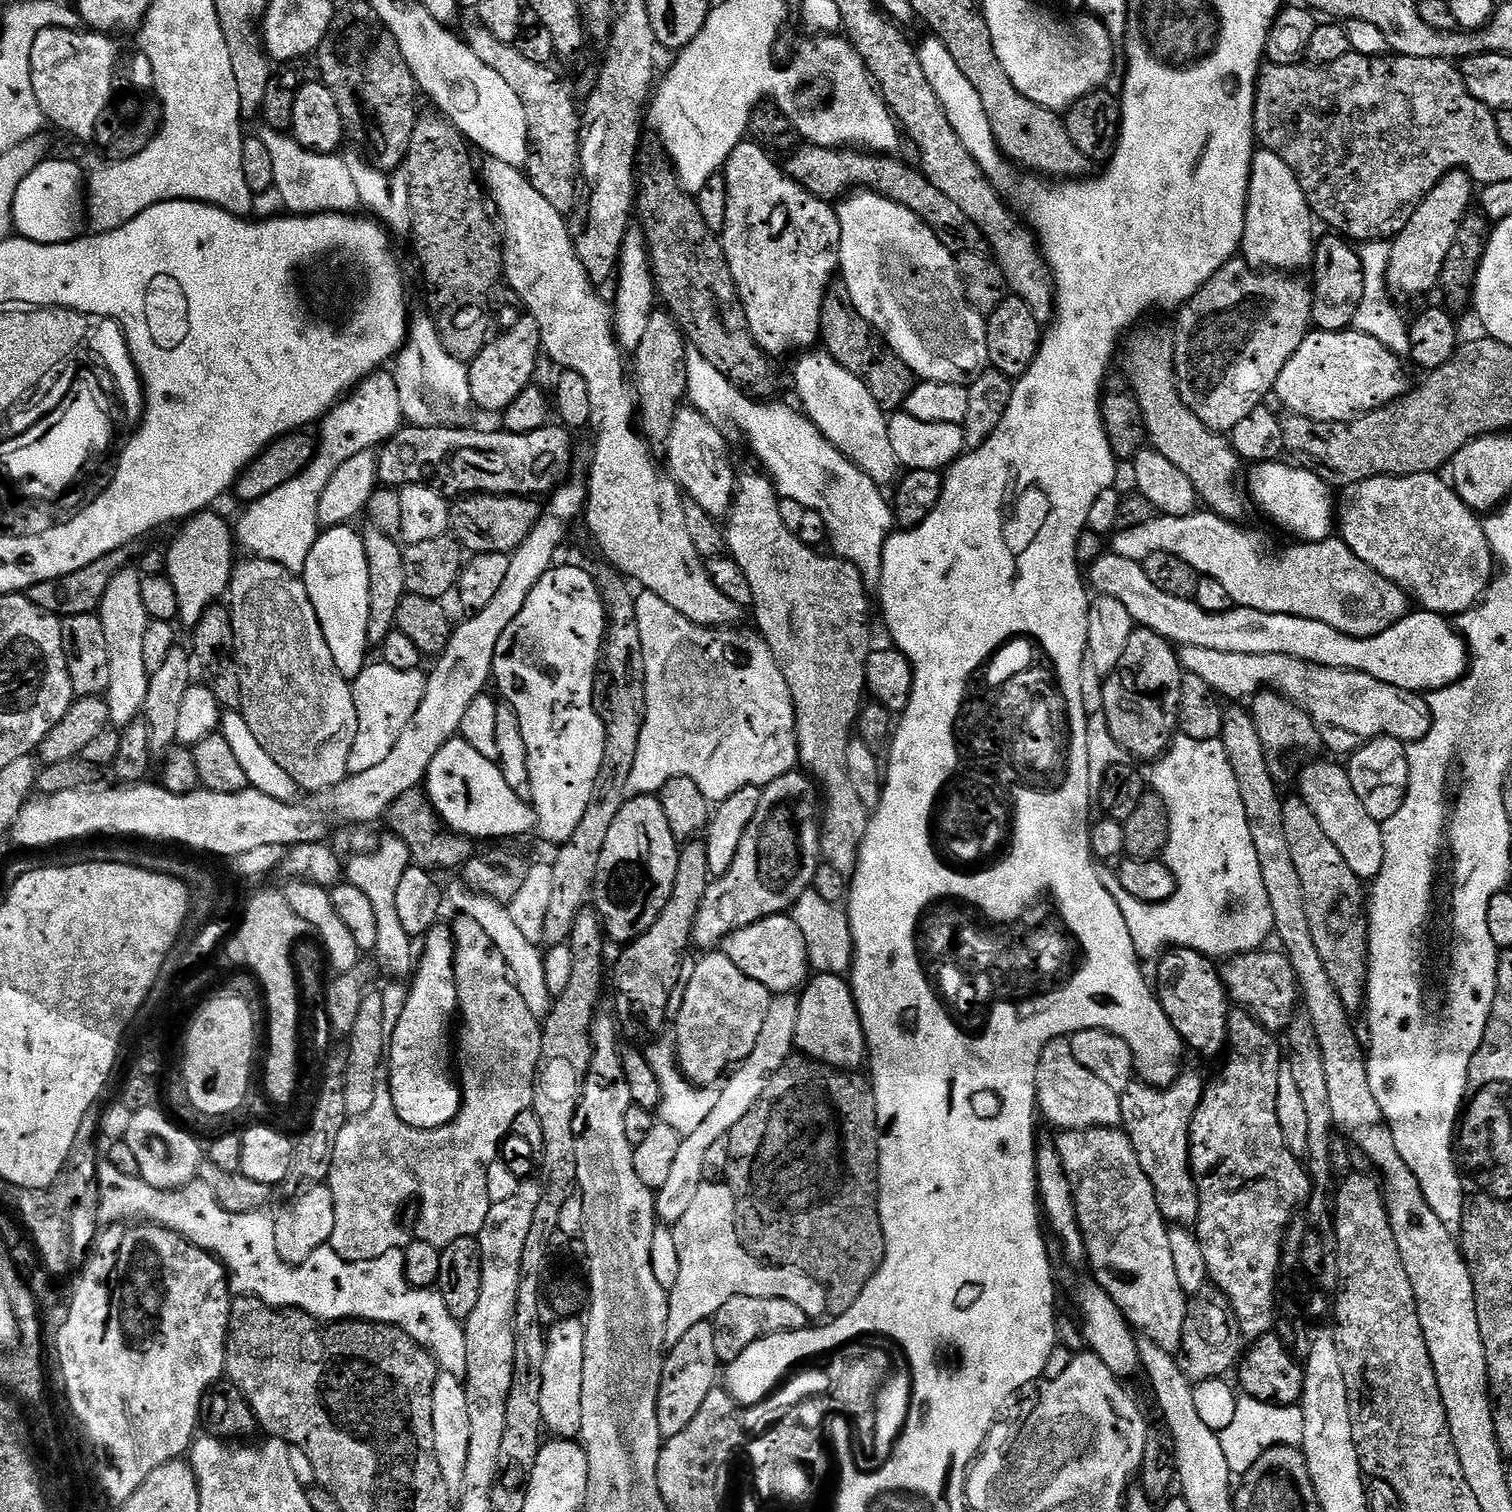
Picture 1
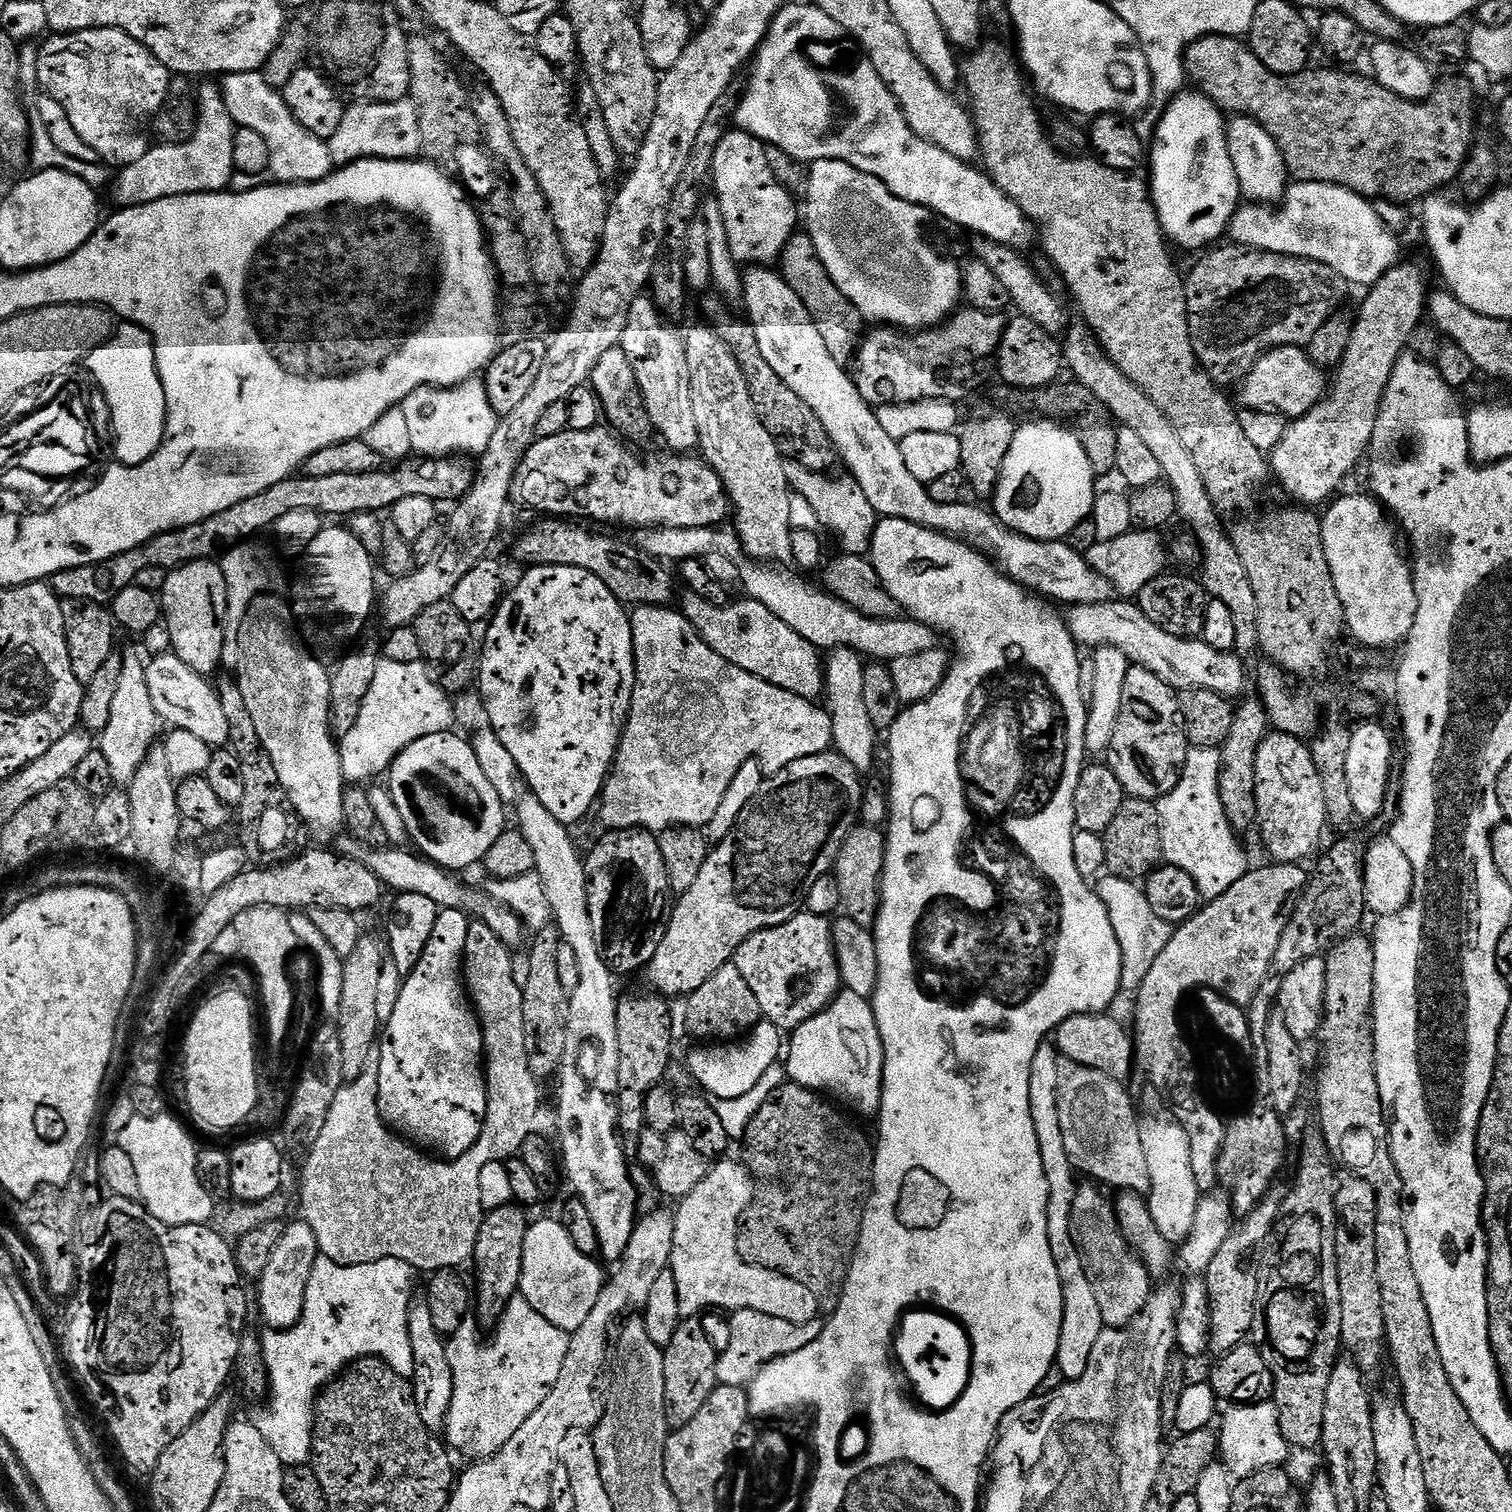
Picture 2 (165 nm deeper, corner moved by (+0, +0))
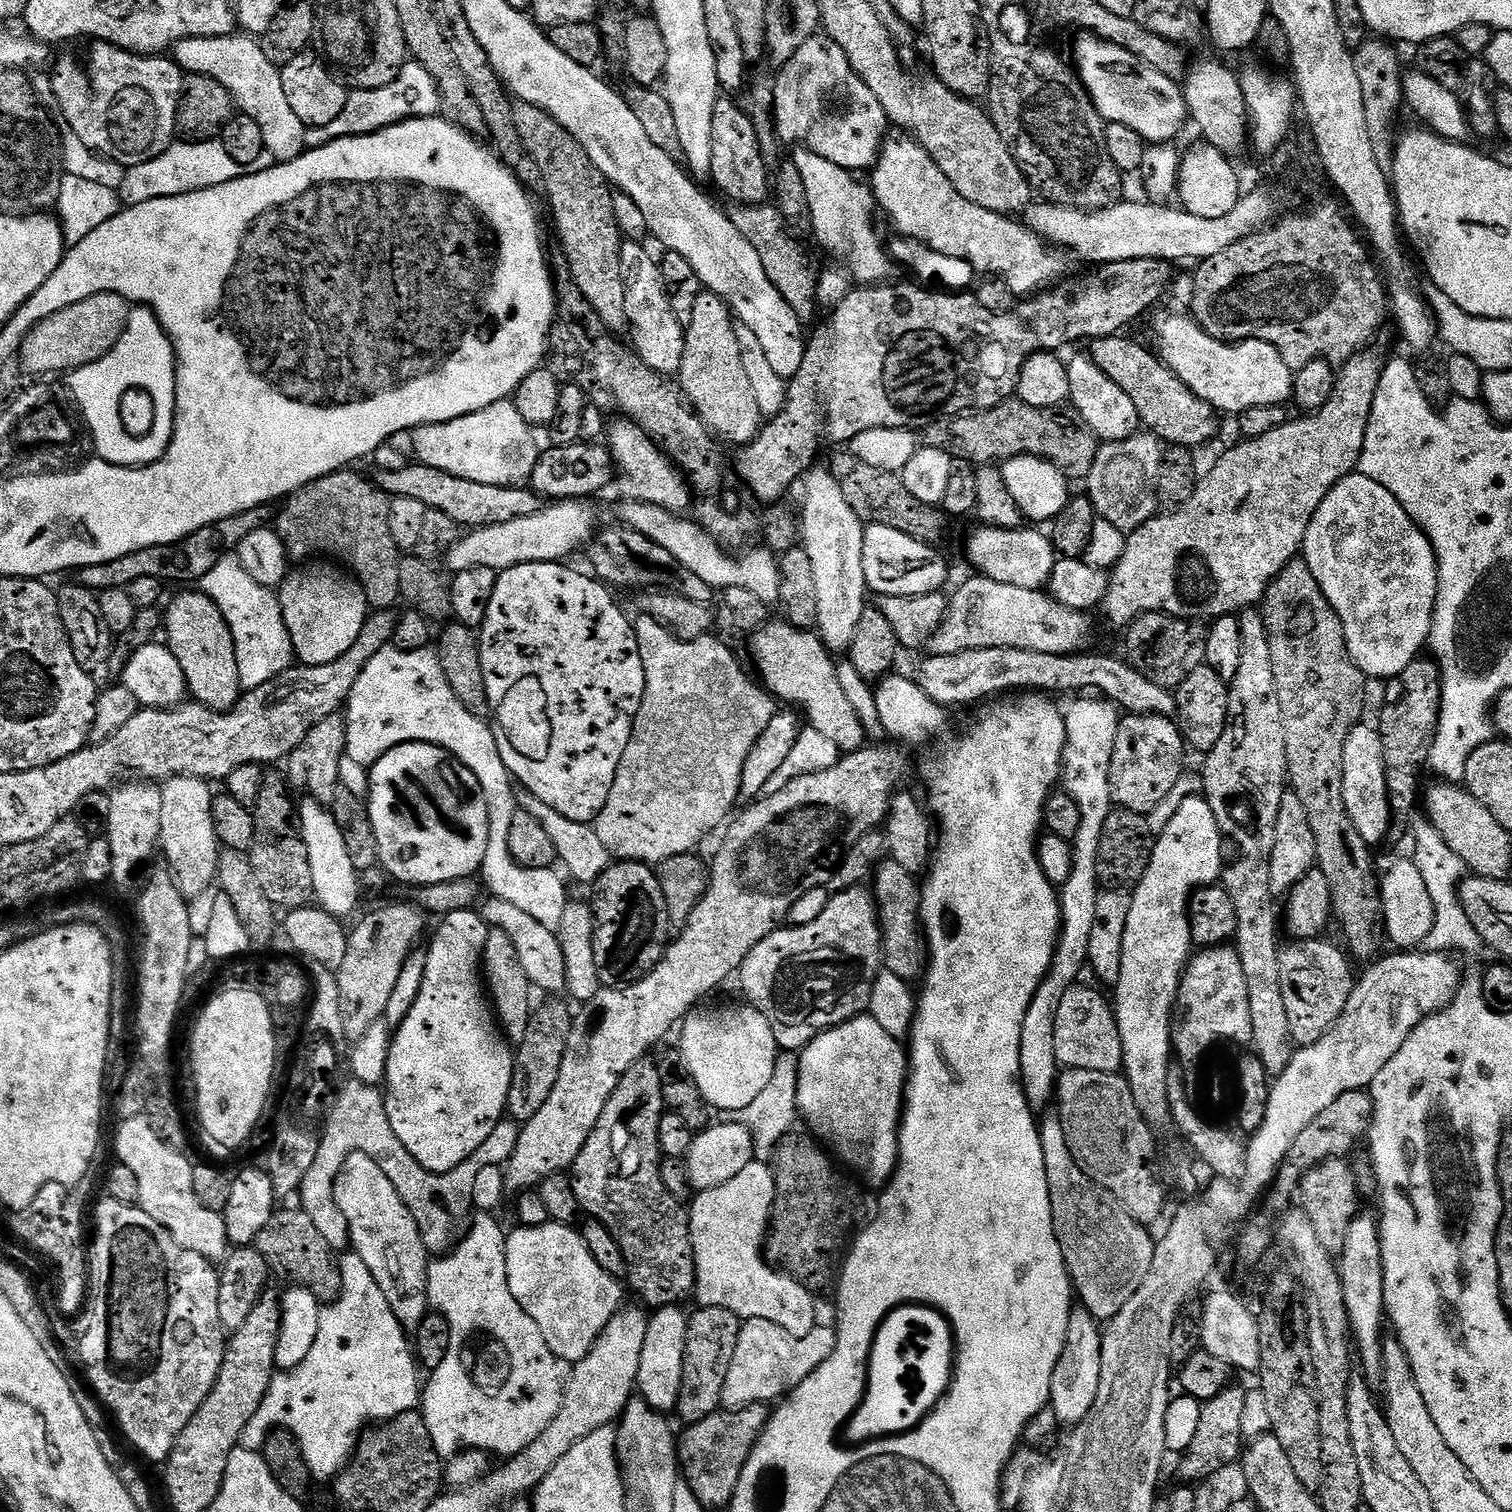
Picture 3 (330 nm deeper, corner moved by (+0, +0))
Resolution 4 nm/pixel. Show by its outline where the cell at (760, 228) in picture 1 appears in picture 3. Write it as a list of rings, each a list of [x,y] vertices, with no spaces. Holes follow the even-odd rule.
[[[721,98],[714,106],[714,162],[710,180],[729,196],[729,201],[737,204],[763,204],[770,196],[770,166],[762,158],[758,134],[754,132],[754,122],[750,122],[741,105],[732,100],[735,99]]]

